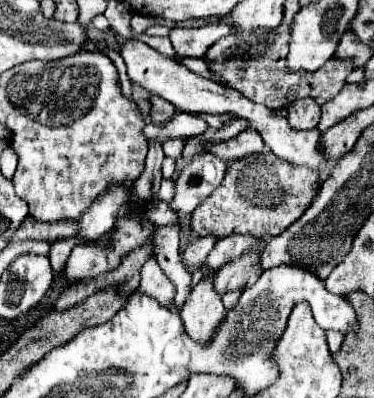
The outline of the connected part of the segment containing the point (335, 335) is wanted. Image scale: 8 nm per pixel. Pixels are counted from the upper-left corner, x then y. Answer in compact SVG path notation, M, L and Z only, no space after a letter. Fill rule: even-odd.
M326 331L326 337L328 337L328 347L332 353L338 353L342 343L344 343L344 333L340 331Z

